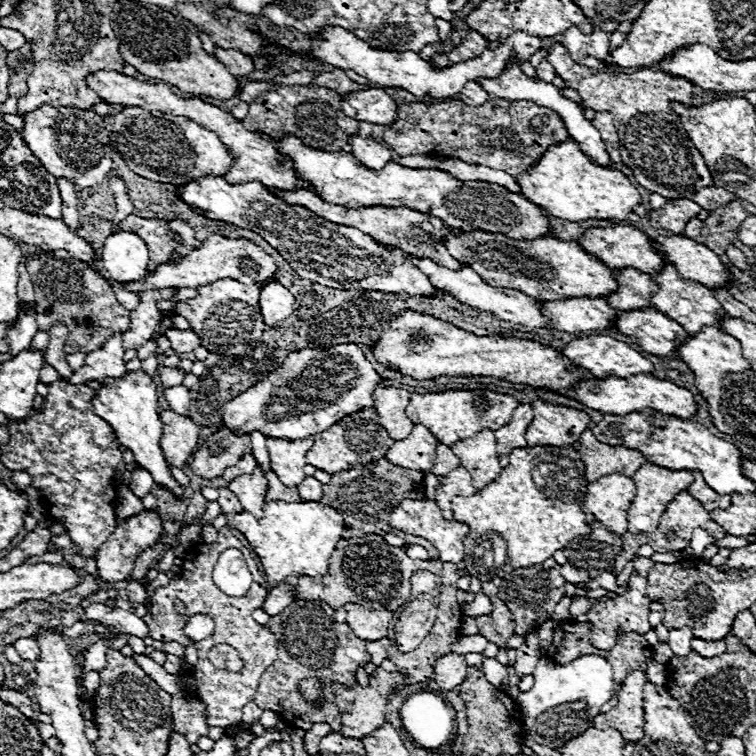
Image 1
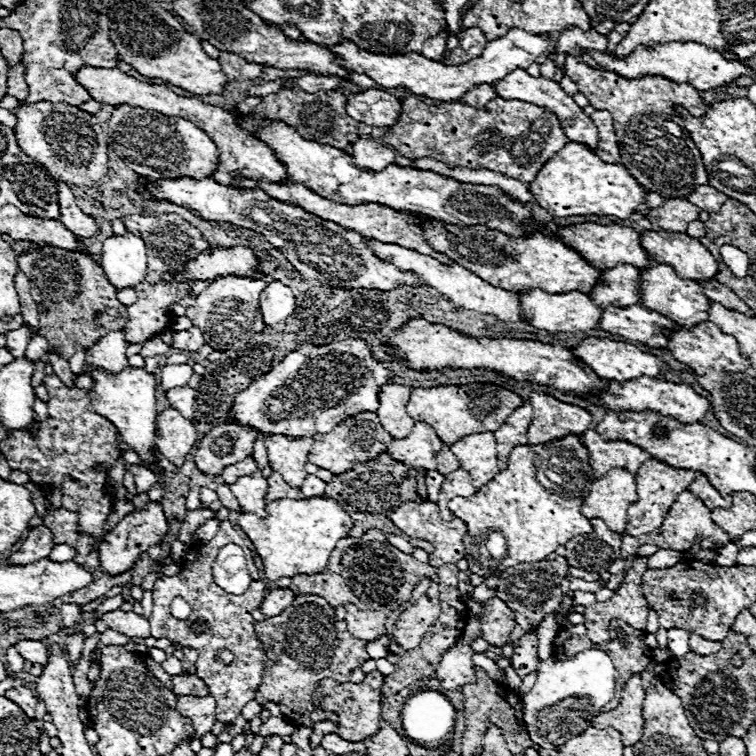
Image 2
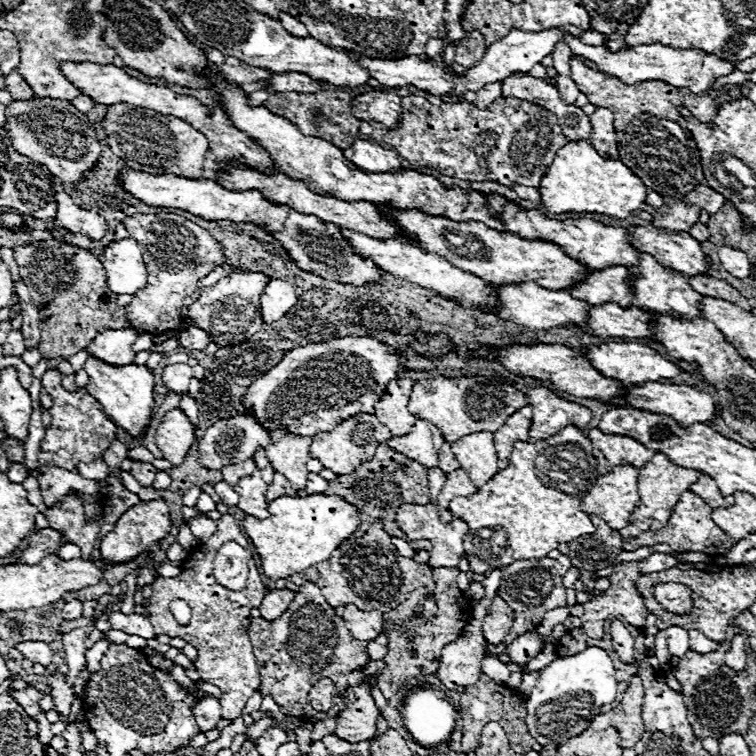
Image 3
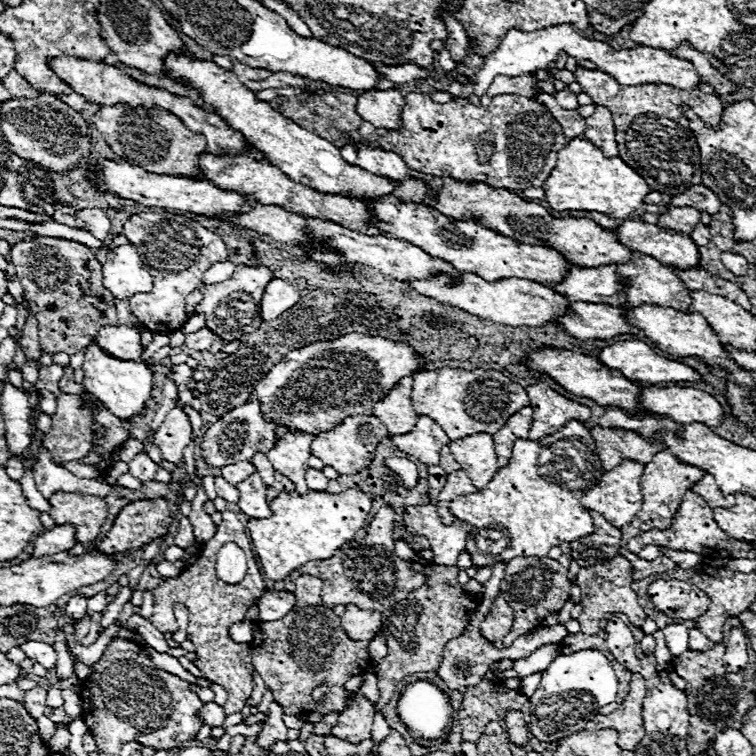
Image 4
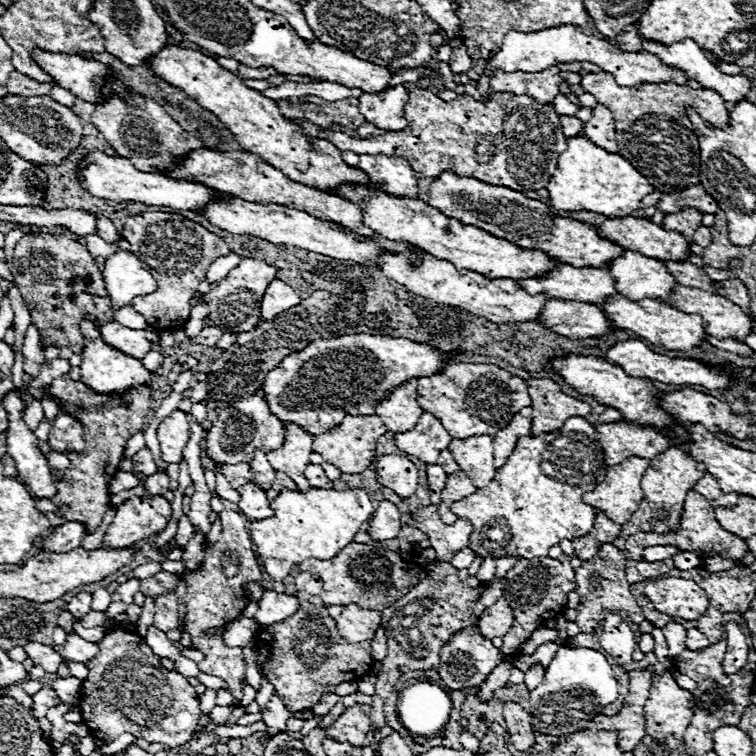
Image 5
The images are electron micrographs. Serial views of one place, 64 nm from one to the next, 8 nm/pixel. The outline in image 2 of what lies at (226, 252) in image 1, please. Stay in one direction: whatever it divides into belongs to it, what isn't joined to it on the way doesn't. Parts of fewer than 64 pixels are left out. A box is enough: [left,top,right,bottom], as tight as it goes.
[178,246,260,280]

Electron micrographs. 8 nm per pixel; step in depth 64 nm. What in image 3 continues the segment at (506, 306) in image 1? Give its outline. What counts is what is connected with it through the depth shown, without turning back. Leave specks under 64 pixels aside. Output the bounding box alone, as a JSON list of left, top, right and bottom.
[340,228,496,308]

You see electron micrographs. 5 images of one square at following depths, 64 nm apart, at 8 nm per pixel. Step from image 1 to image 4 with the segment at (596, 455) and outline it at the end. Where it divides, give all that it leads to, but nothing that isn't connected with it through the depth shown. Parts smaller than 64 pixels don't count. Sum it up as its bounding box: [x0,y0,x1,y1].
[590,426,664,472]

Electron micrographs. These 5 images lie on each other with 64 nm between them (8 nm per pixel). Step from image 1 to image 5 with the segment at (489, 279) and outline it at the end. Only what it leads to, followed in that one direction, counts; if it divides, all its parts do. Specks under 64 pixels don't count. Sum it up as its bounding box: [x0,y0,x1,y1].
[330,184,558,278]

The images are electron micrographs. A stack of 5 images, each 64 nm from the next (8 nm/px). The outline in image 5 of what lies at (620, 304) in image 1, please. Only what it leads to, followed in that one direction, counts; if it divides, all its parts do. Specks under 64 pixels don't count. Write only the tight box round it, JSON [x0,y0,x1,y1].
[518,264,614,304]

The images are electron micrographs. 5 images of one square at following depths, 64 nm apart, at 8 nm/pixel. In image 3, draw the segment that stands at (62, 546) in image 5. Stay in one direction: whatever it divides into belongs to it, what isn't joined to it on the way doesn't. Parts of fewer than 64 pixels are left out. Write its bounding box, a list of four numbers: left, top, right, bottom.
[20,528,66,564]

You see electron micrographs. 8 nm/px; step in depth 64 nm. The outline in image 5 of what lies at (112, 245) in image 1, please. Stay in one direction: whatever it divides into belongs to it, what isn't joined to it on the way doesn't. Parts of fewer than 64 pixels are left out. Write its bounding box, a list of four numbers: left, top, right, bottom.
[102,250,156,310]

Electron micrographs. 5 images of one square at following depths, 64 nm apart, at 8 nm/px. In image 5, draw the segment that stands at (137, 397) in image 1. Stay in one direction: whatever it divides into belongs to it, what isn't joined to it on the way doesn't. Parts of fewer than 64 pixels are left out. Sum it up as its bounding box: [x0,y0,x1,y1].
[80,314,150,394]

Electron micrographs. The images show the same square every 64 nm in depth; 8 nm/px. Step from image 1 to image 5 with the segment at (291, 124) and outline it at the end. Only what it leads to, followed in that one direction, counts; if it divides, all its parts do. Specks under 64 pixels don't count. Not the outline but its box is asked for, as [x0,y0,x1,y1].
[278,96,364,130]

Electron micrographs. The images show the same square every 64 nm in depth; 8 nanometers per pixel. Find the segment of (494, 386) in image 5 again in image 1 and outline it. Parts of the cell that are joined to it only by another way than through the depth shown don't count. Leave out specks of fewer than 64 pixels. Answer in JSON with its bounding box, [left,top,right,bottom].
[408,390,520,446]

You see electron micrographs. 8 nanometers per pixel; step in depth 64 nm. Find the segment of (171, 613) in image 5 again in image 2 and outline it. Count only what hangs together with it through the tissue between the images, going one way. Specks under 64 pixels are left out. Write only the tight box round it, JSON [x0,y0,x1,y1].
[150,520,268,724]

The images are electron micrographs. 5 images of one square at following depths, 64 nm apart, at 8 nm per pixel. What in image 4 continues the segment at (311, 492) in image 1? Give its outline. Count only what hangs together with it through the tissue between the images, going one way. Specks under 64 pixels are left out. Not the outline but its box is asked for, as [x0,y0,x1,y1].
[306,468,330,490]

